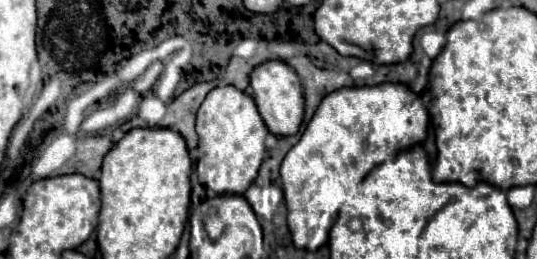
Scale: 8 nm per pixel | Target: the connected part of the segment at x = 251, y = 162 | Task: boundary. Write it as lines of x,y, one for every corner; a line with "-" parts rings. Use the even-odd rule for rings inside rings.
232,85
212,89
198,109
196,133
199,143
190,151
190,157
200,183
218,195
242,195
258,177
258,169
266,155
264,139
268,129
258,115
254,99

